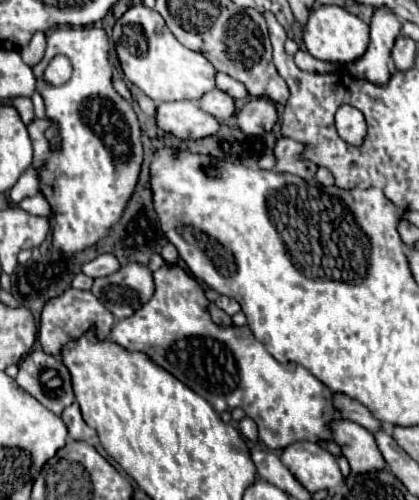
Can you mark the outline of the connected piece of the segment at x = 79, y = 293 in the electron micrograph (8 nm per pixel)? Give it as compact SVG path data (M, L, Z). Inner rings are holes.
M68 288L62 296L52 298L40 316L40 342L42 342L42 350L52 354L52 356L60 356L60 350L66 342L80 338L86 330L90 330L90 326L96 326L96 334L100 338L106 338L112 330L114 324L114 316L98 302L98 298L92 292L84 292L84 290L74 290Z

